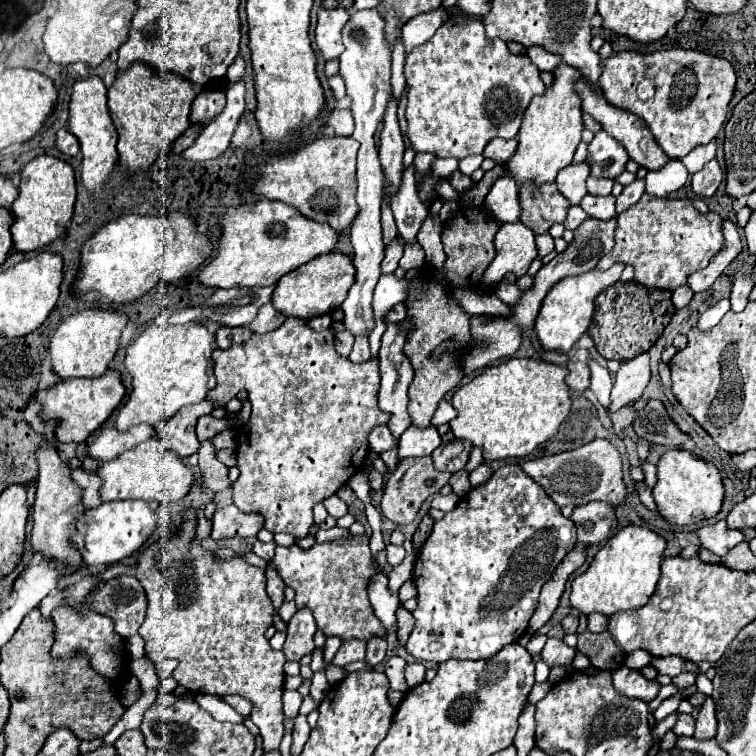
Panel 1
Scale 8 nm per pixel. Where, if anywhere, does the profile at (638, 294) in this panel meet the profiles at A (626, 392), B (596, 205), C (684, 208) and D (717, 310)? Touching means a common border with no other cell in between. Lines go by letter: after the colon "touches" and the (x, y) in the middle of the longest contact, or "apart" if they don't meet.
A: touches (634, 356)
B: apart
C: touches (651, 287)
D: apart

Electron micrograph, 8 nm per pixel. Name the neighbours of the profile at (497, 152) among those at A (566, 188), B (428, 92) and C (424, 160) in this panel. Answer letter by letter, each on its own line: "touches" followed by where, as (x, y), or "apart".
A: apart
B: touches (495, 138)
C: apart

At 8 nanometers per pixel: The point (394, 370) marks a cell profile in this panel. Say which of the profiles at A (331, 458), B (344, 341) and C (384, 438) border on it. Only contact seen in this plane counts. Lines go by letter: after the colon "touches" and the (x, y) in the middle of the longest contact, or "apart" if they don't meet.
A: touches (377, 393)
B: apart
C: touches (390, 433)

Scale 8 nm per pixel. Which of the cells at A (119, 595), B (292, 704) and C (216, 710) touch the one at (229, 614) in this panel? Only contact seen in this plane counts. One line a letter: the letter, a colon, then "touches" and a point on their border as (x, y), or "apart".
A: touches (146, 601)
B: touches (282, 706)
C: touches (210, 694)

